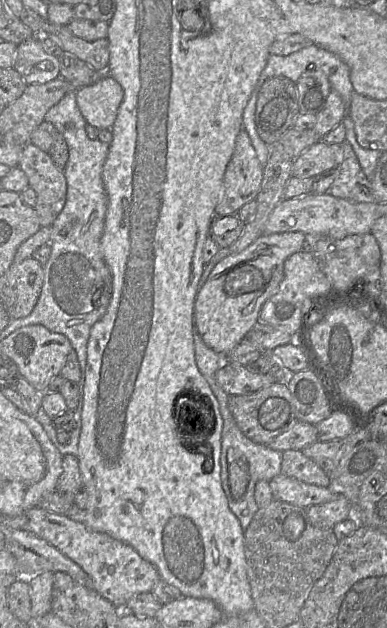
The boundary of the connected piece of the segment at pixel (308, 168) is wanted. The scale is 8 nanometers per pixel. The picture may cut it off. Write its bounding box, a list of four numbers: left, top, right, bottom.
[292,141,343,178]

